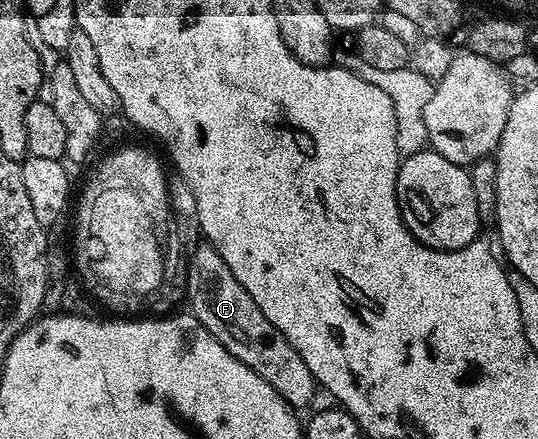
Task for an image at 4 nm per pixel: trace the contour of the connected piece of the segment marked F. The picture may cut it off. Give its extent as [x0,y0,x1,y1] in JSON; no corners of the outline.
[185,245,319,409]

